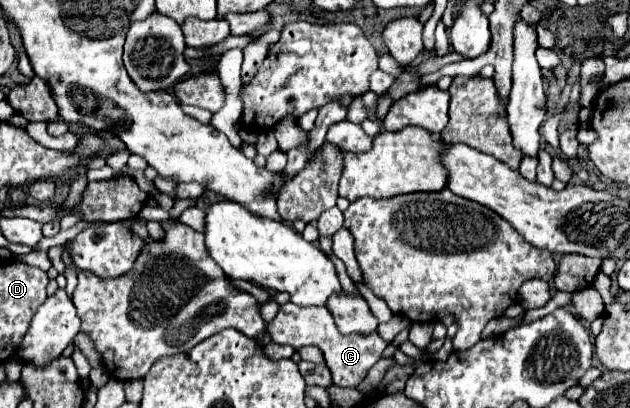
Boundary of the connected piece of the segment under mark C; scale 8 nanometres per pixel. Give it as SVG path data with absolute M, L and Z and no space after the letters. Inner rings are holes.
M287 302L279 308L273 322L267 324L267 332L273 334L271 338L273 338L275 344L289 344L295 352L301 350L303 346L317 346L323 352L325 364L329 366L329 370L333 374L333 384L341 386L341 388L359 386L359 382L365 378L369 368L381 358L383 350L389 346L389 342L385 342L379 334L369 334L369 336L349 334L343 336L337 330L333 316L329 314L325 306L301 307L293 304L293 302Z

